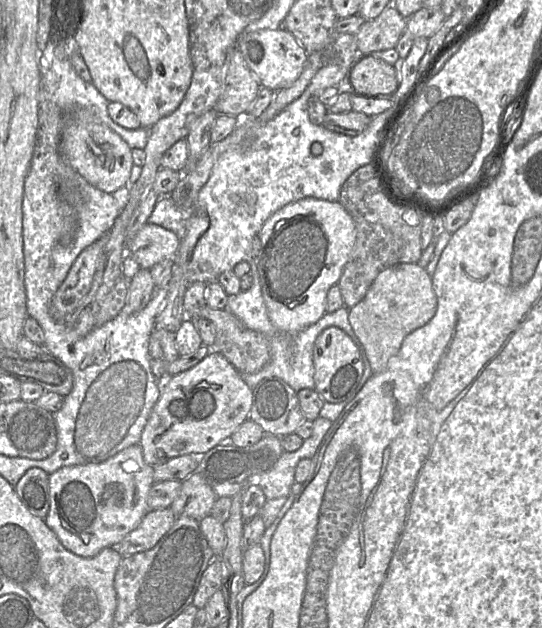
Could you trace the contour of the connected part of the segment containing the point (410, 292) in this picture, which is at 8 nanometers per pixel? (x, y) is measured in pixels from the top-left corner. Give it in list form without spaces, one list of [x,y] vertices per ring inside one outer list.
[[[400,263],[381,271],[365,297],[349,308],[349,322],[364,346],[373,374],[382,372],[405,337],[427,324],[437,310],[432,277],[417,263]]]

